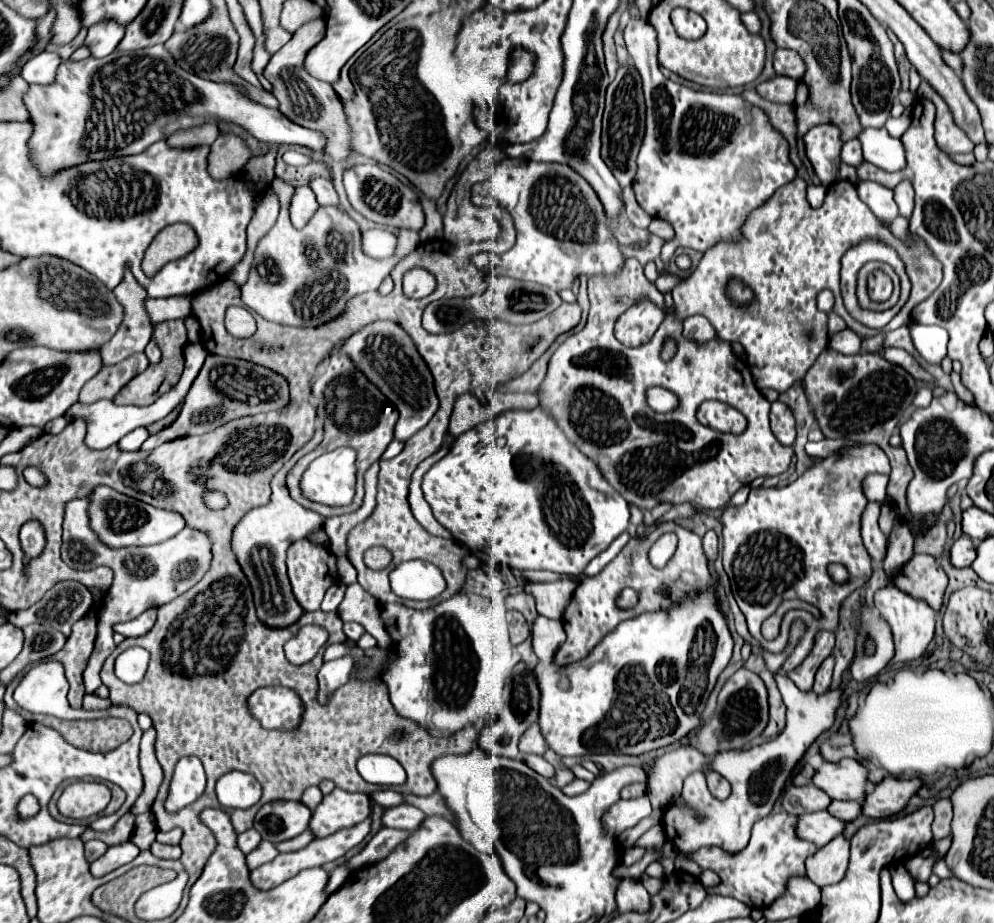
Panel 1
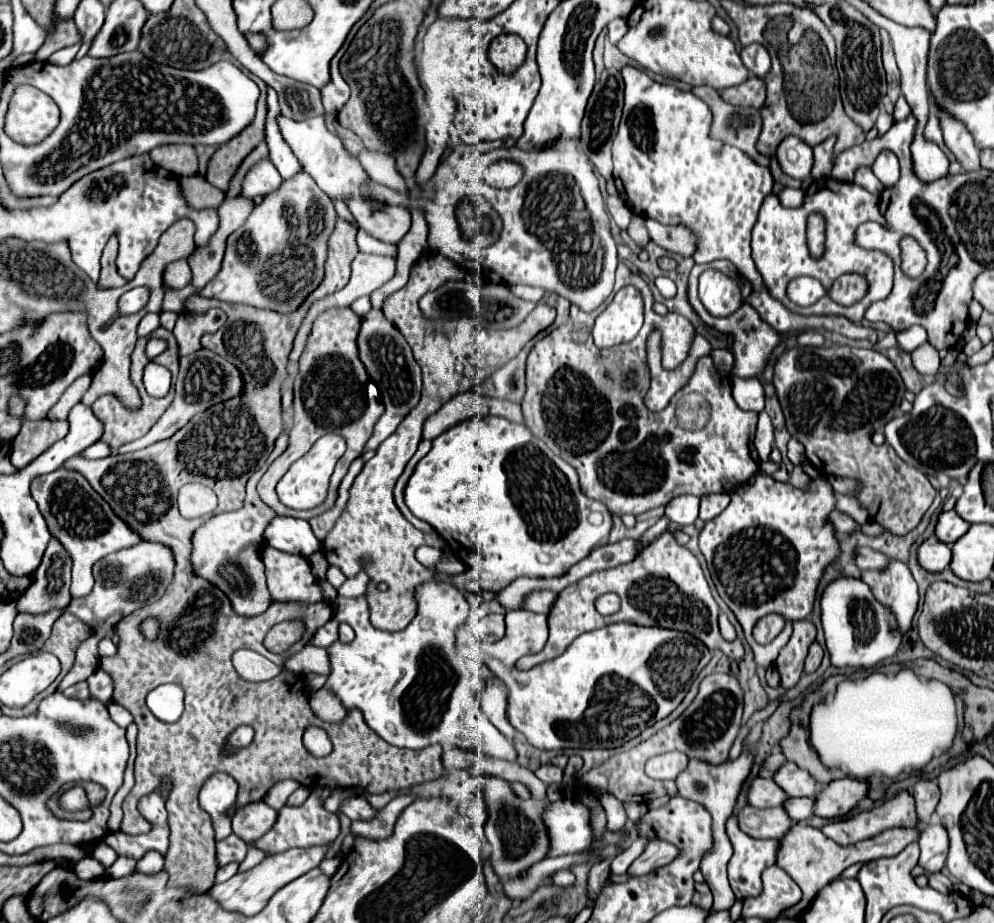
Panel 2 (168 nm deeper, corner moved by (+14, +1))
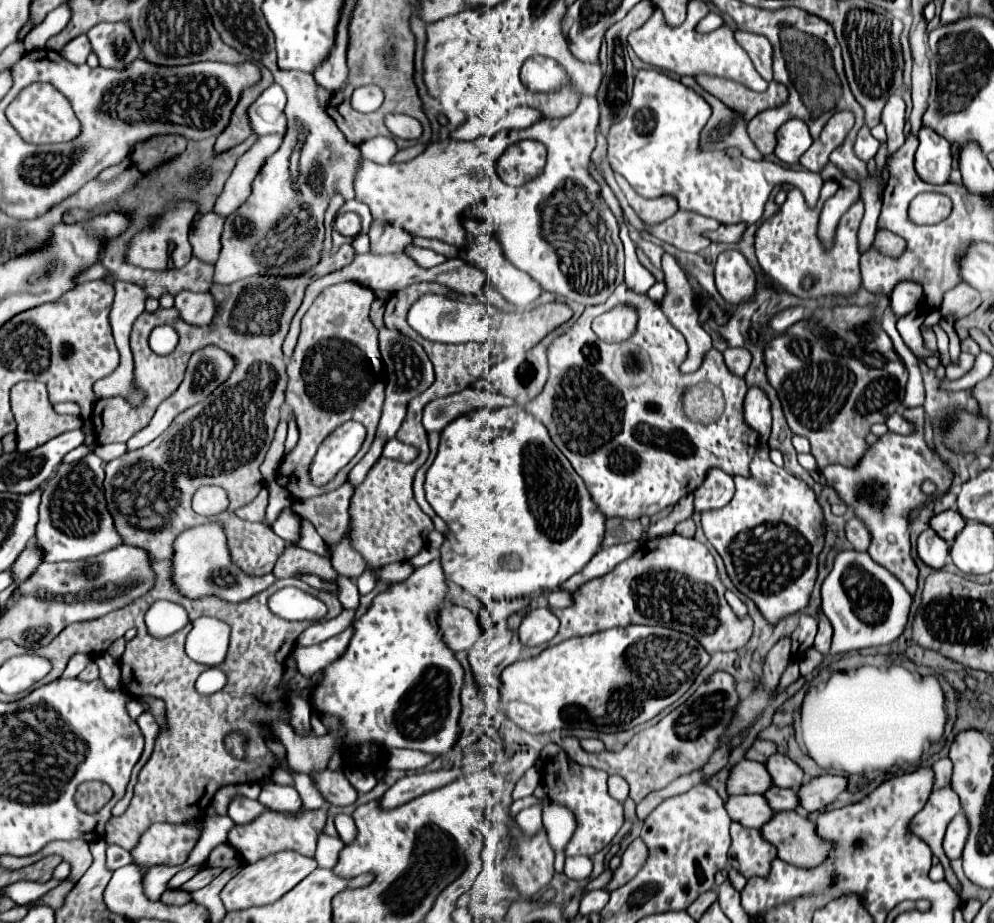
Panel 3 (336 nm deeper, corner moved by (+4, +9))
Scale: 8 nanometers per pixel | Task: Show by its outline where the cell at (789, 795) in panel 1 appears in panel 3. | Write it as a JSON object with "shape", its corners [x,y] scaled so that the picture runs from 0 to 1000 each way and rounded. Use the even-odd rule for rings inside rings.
{"shape":[[[746,822],[742,829],[734,833],[734,842],[730,846],[732,861],[746,859],[769,859],[777,853],[777,844],[767,827]]]}

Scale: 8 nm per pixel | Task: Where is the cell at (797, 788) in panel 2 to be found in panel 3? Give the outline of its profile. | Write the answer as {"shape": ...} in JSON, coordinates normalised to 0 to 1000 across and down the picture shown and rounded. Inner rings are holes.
{"shape":[[[779,816],[773,820],[769,831],[775,837],[775,844],[781,853],[793,853],[799,857],[805,855],[807,844],[809,844],[809,835],[795,820]]]}

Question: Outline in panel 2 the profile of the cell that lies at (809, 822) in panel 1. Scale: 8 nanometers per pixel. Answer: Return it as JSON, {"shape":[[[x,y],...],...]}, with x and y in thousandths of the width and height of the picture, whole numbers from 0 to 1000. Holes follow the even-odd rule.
{"shape":[[[748,874],[742,881],[742,892],[748,902],[763,909],[787,909],[791,900],[799,894],[799,887],[791,883],[789,874],[775,874],[775,876],[761,876]]]}

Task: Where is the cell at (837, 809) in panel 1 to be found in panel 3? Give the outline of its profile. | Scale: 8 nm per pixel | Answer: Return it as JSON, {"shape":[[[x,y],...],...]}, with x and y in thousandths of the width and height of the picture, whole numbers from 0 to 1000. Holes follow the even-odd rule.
{"shape":[[[775,853],[769,863],[773,866],[773,872],[779,879],[793,879],[793,876],[803,876],[803,861],[797,855],[785,855],[785,853]]]}

